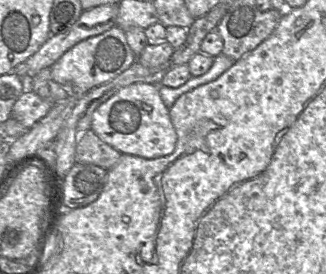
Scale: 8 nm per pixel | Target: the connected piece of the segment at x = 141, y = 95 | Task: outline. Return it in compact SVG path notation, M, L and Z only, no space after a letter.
M133 83L126 86L100 104L92 114L90 129L121 154L146 159L172 154L177 142L169 109L159 95L159 85L148 83Z

